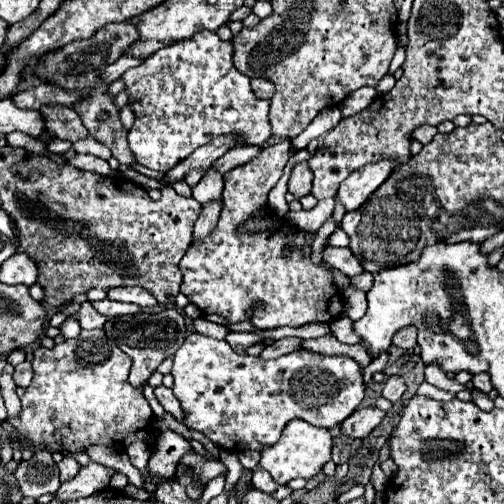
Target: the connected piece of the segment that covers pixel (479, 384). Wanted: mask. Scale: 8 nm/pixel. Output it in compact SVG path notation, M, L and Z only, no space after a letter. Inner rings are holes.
M488 372L474 374L472 384L474 384L474 388L478 388L478 390L482 390L482 392L490 392L490 390L492 390L492 378L490 378Z

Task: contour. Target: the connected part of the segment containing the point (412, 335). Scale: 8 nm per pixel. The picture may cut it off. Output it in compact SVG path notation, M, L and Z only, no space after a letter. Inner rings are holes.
M406 326L394 336L394 346L404 348L404 350L414 350L416 348L416 336L418 336L418 330L414 326Z

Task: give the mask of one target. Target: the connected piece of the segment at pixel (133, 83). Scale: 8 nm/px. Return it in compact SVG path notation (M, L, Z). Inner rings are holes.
M198 32L190 40L180 40L164 46L144 60L144 64L126 70L120 80L128 92L128 108L134 112L136 120L127 135L130 150L136 154L138 164L166 172L178 160L188 158L196 148L210 144L218 136L236 134L238 146L244 144L266 144L272 136L268 120L268 100L256 98L250 86L250 78L238 72L232 64L232 42L220 40L214 32Z

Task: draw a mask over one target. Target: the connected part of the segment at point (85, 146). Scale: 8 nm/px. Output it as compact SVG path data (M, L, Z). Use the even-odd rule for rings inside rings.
M86 136L78 142L74 142L72 146L78 154L92 154L92 156L98 156L98 158L104 158L104 160L110 160L112 158L112 152L110 148L106 148L106 144L100 144L96 138L92 136Z

